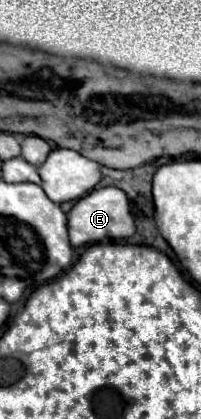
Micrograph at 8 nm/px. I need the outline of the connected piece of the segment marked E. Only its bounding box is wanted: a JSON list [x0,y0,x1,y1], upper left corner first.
[67,186,135,248]

